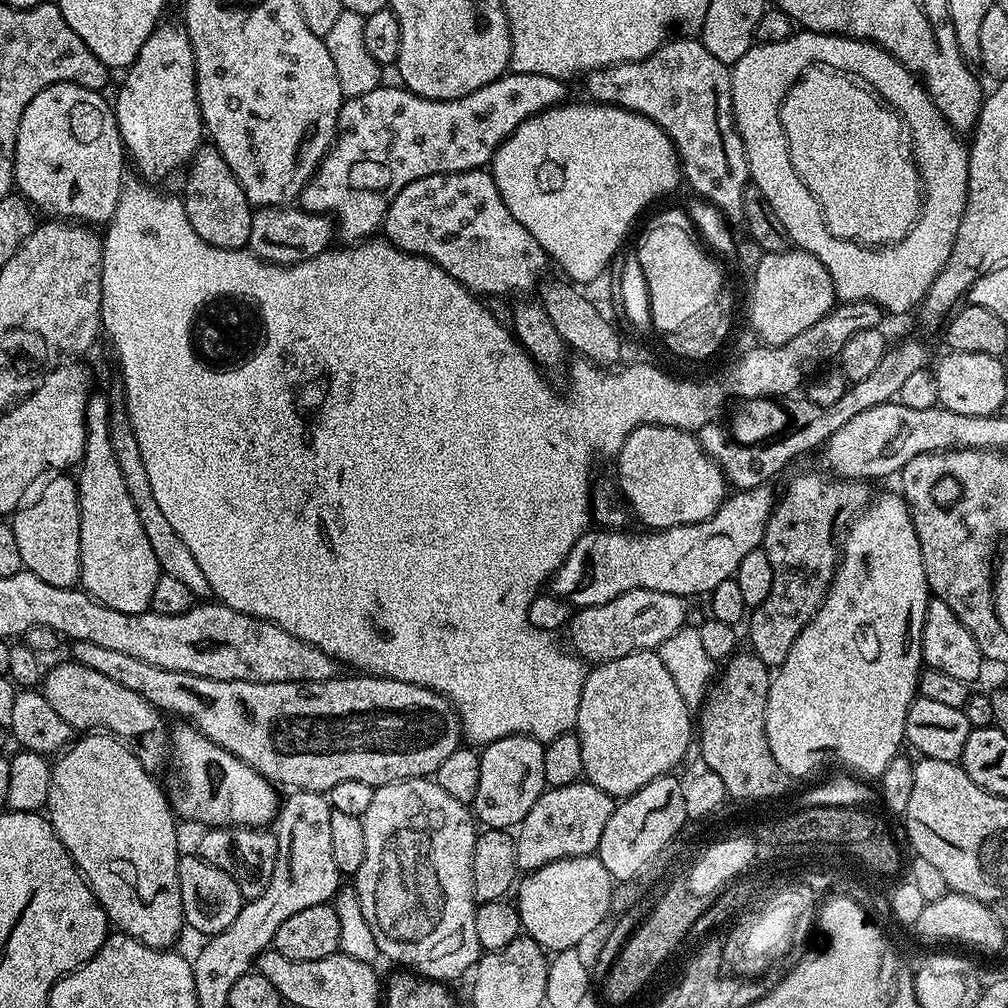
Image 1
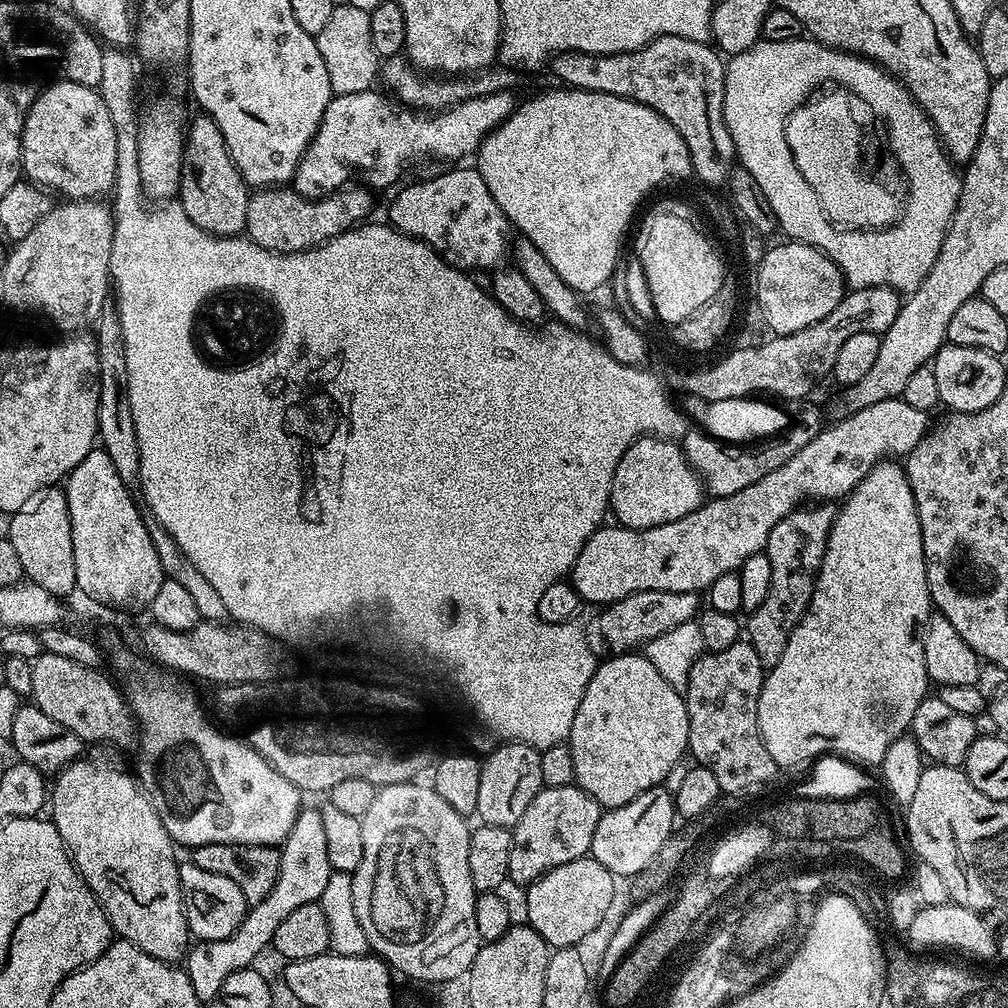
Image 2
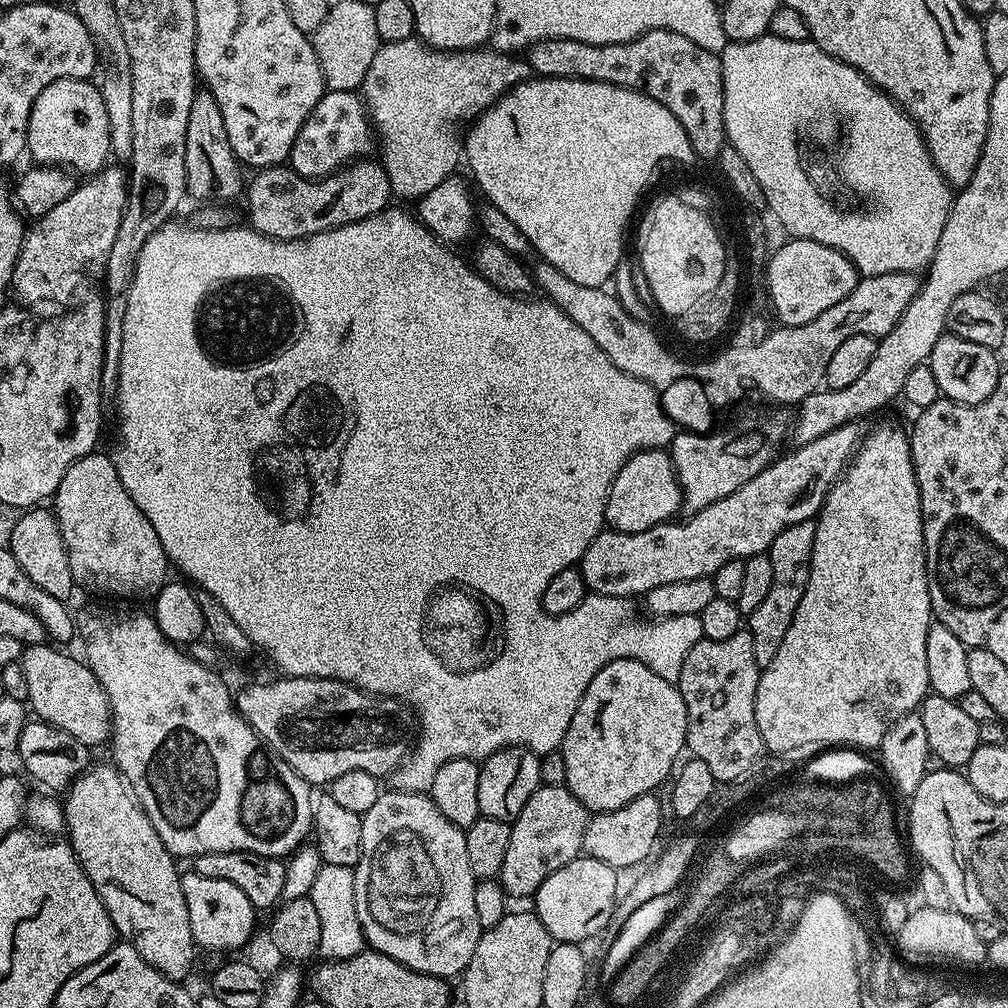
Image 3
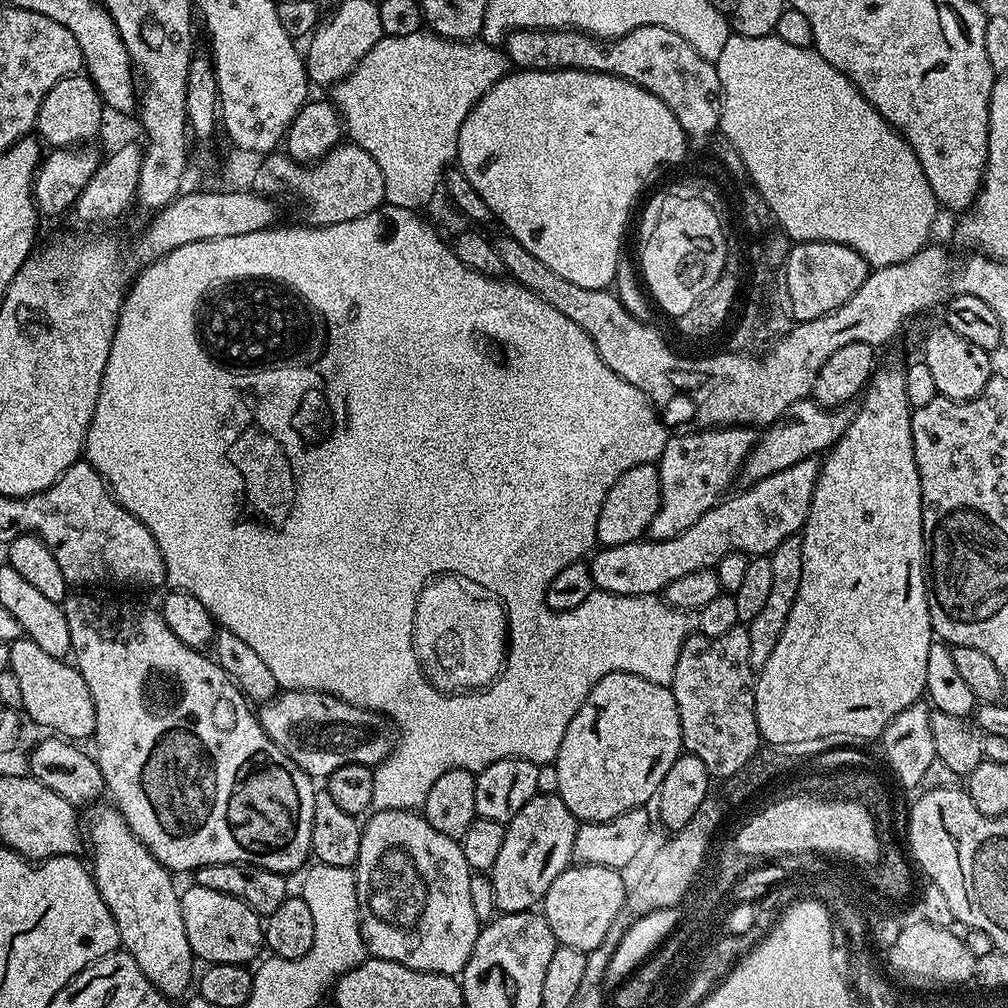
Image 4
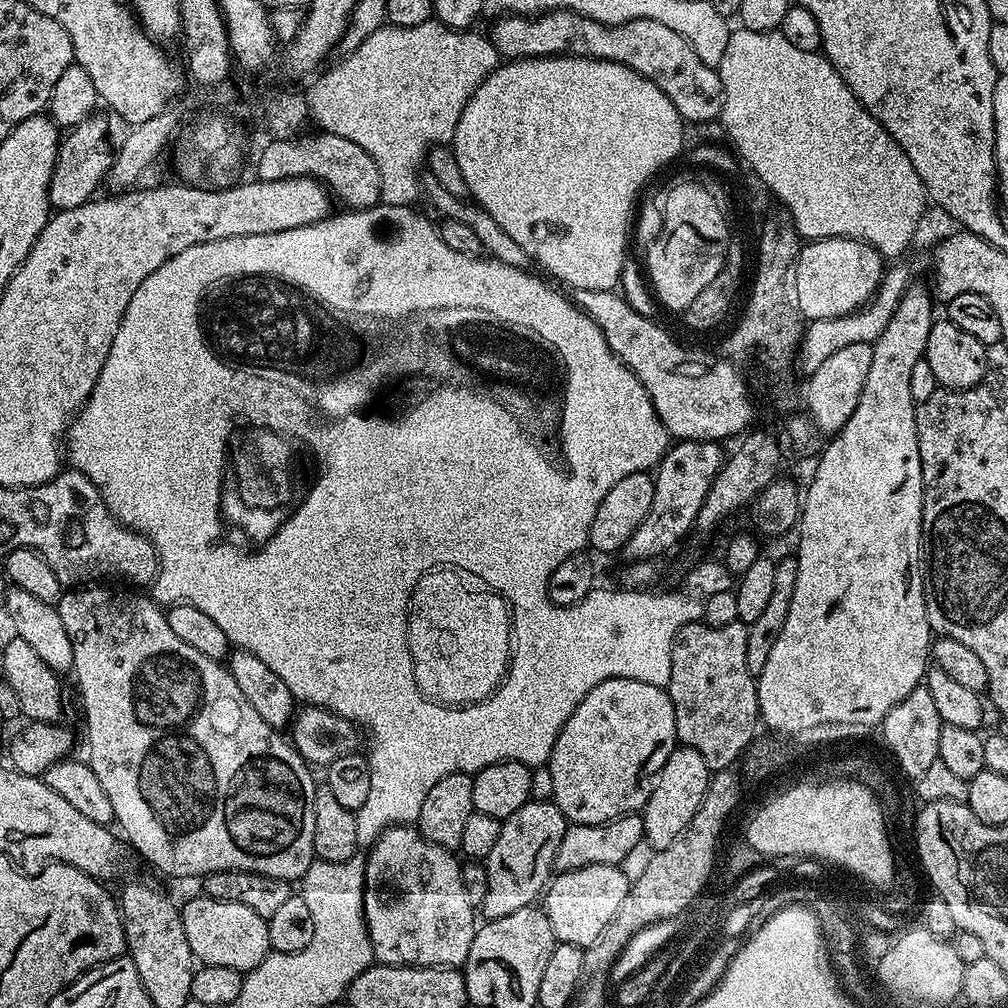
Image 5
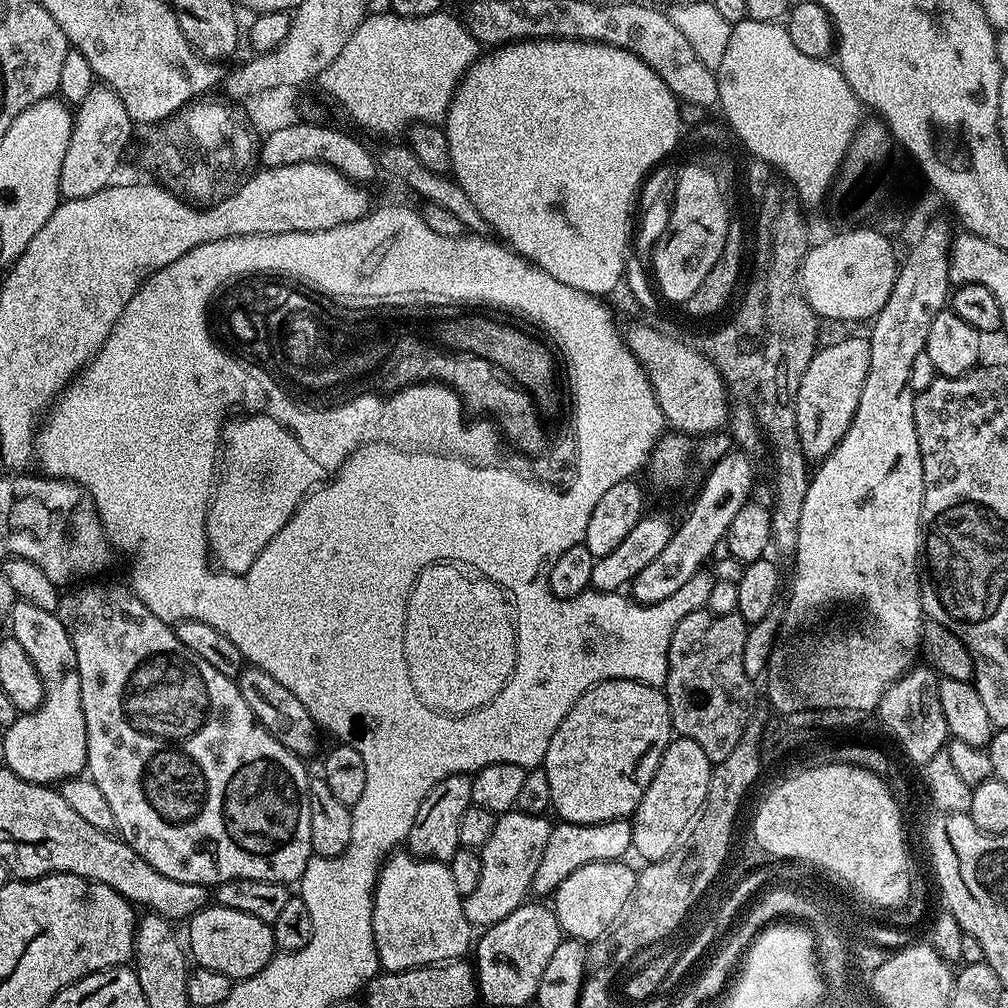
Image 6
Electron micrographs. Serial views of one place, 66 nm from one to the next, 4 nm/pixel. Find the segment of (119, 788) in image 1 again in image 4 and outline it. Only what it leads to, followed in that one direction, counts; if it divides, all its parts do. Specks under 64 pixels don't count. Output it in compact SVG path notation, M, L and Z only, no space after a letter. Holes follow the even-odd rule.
M115 806L109 808L100 808L92 816L92 825L87 825L86 836L92 839L92 864L90 860L90 871L92 879L95 880L98 890L102 894L102 898L106 902L106 906L110 910L110 914L114 914L114 922L118 926L118 934L120 935L120 943L123 951L128 952L133 958L134 962L138 962L138 970L142 970L142 974L146 974L146 978L150 978L150 982L163 996L171 996L173 998L180 998L180 995L187 990L188 987L193 987L194 972L192 976L192 964L194 965L194 957L190 950L190 942L186 942L186 925L182 923L182 906L180 905L180 892L174 881L173 873L169 872L167 868L162 866L162 862L158 858L154 858L154 854L150 852L143 841L136 836L135 832L128 827L127 821L124 820L123 813Z

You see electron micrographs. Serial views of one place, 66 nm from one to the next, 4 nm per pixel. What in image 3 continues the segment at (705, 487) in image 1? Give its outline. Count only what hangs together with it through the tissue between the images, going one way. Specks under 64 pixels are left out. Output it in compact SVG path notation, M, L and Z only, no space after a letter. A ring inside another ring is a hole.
M659 448L646 449L633 454L622 470L618 470L608 491L604 522L613 532L641 532L669 523L681 508L680 483L676 480L671 455Z

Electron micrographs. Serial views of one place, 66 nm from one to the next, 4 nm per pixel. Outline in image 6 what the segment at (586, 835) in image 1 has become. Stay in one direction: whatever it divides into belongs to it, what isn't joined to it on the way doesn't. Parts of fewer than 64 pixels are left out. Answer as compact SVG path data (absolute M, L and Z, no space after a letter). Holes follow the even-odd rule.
M519 810L502 812L497 815L494 834L490 838L490 842L486 842L486 846L479 849L482 875L478 877L478 886L475 888L474 894L464 897L464 913L469 924L480 930L488 928L492 924L502 922L502 918L506 918L506 914L518 910L521 904L529 899L534 874L538 874L538 862L542 862L546 842L550 842L550 834L554 827L553 821L548 821L548 818L544 814L535 816Z

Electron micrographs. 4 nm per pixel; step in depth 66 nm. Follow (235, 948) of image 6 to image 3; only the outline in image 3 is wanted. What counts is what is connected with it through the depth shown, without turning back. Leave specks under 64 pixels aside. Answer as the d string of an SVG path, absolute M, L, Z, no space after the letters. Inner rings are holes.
M191 870L181 875L180 885L190 914L192 938L201 949L232 954L235 948L242 947L251 938L256 928L258 909L252 905L250 898L246 898L246 894L242 894L242 890L238 890L238 886L222 882L219 878L202 878Z

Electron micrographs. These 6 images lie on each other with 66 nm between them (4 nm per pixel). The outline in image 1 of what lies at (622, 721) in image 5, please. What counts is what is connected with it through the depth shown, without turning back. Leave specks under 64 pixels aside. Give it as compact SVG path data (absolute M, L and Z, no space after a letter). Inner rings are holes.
M655 651L635 652L595 665L585 675L574 731L578 742L582 742L583 779L614 798L623 798L633 796L642 786L654 782L654 778L673 771L672 767L687 754L688 747L691 744L693 747L694 716L686 702L682 702L670 670L662 666L662 658Z

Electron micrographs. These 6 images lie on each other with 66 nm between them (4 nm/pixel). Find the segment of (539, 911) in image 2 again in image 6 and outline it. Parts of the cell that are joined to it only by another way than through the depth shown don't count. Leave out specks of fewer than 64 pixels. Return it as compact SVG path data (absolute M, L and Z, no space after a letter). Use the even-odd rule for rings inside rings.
M603 860L574 870L574 874L570 874L570 878L562 881L554 893L554 901L556 900L554 911L560 923L561 933L565 937L585 942L598 938L598 934L602 934L602 930L606 930L606 926L610 926L614 918L618 918L618 914L632 897L632 891L636 885L636 873L636 870L624 865L622 860Z

